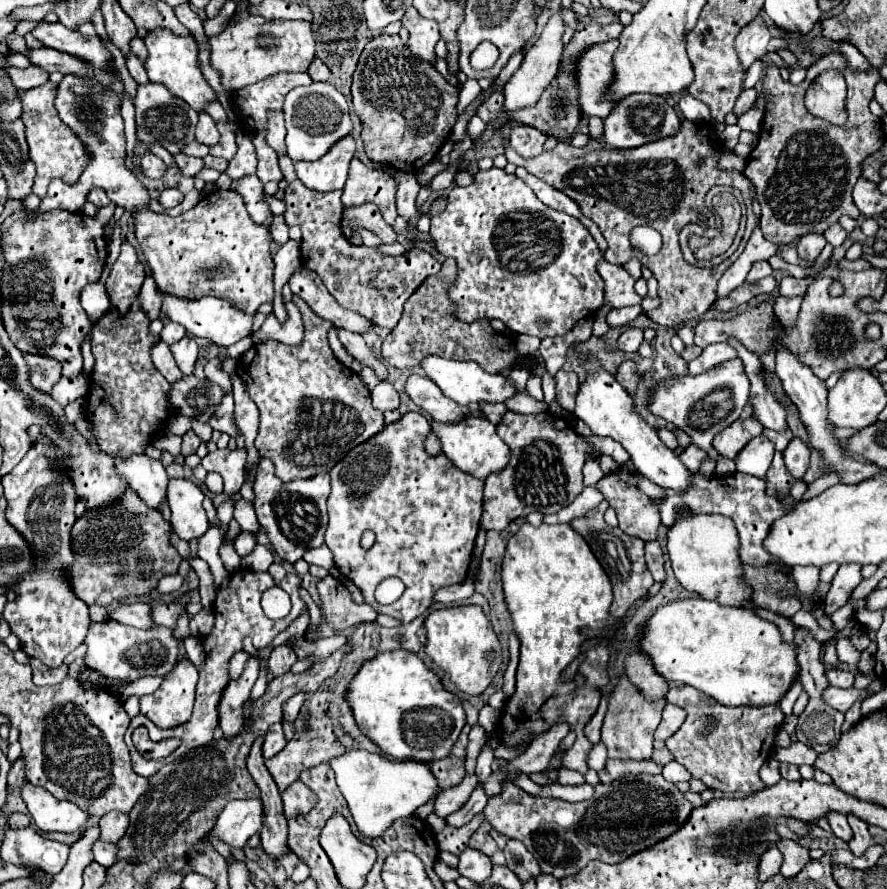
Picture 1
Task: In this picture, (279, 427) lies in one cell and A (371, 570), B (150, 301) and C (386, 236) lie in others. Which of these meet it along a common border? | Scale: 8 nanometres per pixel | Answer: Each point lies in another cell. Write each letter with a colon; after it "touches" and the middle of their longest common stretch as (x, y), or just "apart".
A: touches (356, 445)
B: apart
C: apart

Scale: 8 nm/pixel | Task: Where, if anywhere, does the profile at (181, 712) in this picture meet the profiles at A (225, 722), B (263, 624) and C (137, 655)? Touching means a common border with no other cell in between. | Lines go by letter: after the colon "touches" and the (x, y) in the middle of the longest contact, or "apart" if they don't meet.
A: apart
B: touches (193, 701)
C: touches (171, 669)

